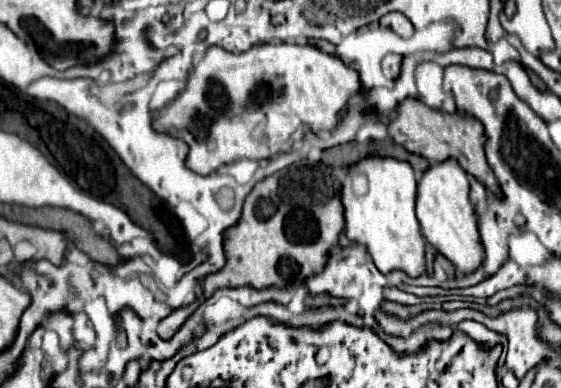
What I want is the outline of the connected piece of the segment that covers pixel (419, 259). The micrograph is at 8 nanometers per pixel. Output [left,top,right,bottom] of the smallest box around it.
[341,160,427,278]

